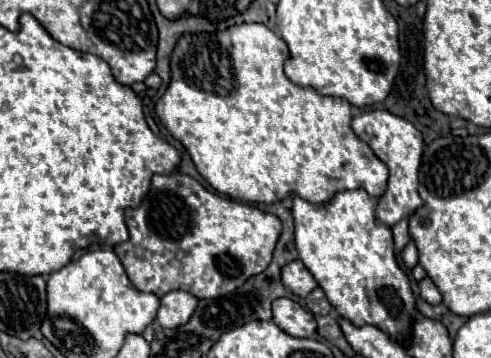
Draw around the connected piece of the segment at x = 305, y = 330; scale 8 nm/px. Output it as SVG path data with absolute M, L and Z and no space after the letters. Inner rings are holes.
M276 298L272 302L272 320L296 338L310 338L316 332L314 314L290 298Z

